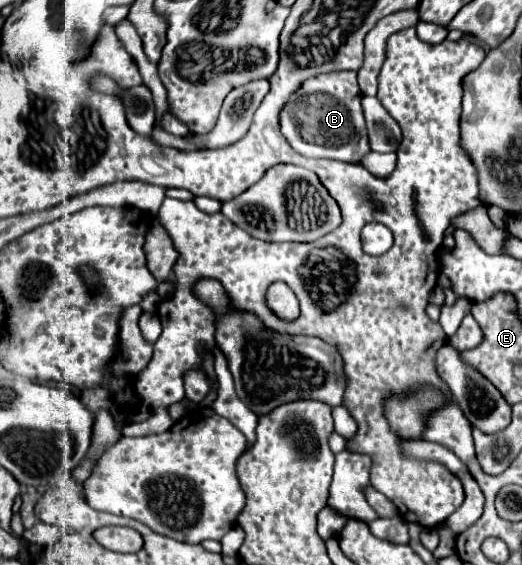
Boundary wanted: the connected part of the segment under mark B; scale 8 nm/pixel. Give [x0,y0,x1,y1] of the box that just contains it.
[280,72,370,162]

